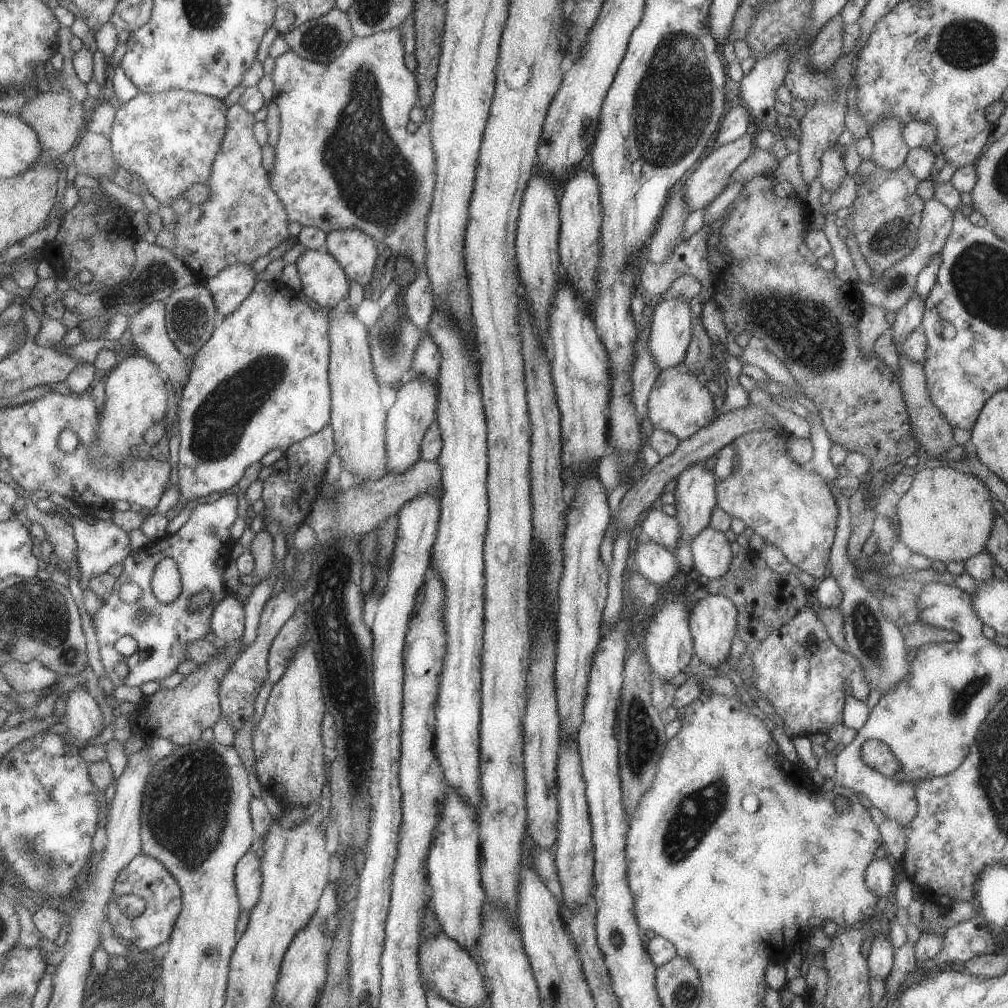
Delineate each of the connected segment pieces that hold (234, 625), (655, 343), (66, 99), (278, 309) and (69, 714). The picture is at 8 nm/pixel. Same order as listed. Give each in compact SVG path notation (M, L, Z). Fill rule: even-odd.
M229 592L215 605L209 619L210 632L229 642L239 640L243 632L243 607Z
M663 299L650 314L647 348L659 370L683 363L693 317L687 301Z
M50 90L48 93L37 93L18 110L18 117L27 126L33 129L37 135L38 143L43 151L60 155L67 151L75 138L79 136L79 130L83 128L83 108L81 103L65 92Z
M279 280L255 281L249 296L230 314L223 318L223 322L215 327L205 344L198 348L191 362L190 373L186 385L182 388L176 422L180 438L178 446L178 486L179 494L186 500L198 498L198 500L210 499L221 494L227 488L237 484L245 472L245 468L269 452L278 448L282 452L292 444L303 440L305 437L315 434L325 425L330 424L330 386L328 383L328 356L330 342L328 339L328 311L326 308L311 309L307 303L300 299L293 289Z
M75 686L75 690L67 693L67 700L65 700L65 709L63 721L68 728L68 737L72 740L79 740L83 742L83 746L89 745L89 742L97 736L103 729L103 716L99 711L98 704L88 693L85 688Z

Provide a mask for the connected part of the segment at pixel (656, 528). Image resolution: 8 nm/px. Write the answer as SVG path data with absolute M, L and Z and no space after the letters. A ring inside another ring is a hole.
M652 508L641 522L641 535L666 549L675 548L680 530L675 517L670 517L661 508Z

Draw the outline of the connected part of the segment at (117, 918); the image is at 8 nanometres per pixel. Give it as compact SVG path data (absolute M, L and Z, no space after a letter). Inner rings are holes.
M137 853L129 864L125 865L114 878L112 896L106 904L106 918L114 931L114 938L127 946L133 946L137 952L146 953L161 942L169 940L174 922L181 910L180 886L171 873L158 861L143 853ZM123 894L134 894L145 903L144 910L135 918L126 918L117 905L117 899Z

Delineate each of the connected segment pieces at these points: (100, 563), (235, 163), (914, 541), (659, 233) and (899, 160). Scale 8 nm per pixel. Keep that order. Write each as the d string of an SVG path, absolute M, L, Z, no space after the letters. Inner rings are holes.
M81 508L84 520L65 514L66 521L71 525L74 539L77 543L76 567L74 568L74 576L79 586L87 592L87 585L90 578L99 576L107 572L113 564L121 562L129 553L129 537L127 530L119 527L114 521L106 521L98 518L96 514L99 508L91 508L91 510Z
M234 103L226 110L225 132L212 164L212 173L205 182L210 188L209 200L192 205L189 214L178 215L171 230L163 227L156 234L155 245L170 250L198 279L214 277L221 269L235 263L251 267L251 263L259 256L265 256L271 248L279 246L290 236L287 231L288 214L271 190L269 173L262 165L261 146L252 133L254 122L253 114L249 114L239 103Z
M947 463L930 464L928 468L912 475L910 487L896 504L897 534L910 552L916 552L951 568L958 568L967 558L985 551L985 543L993 526L994 508L988 489L977 477L951 468Z
M682 186L677 187L669 202L666 202L665 212L658 221L655 232L649 238L650 242L643 248L645 259L652 263L662 263L670 256L670 246L681 232L681 226L689 214L682 196Z
M888 116L879 119L868 129L872 142L870 159L877 166L892 171L904 164L909 149L902 139L904 126L899 119Z

